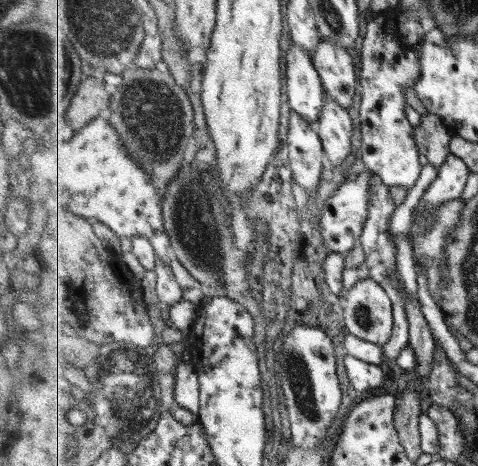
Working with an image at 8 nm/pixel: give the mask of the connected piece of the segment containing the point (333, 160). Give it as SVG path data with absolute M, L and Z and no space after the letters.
M326 94L316 129L326 152L326 163L341 166L351 154L354 131L353 119L347 109Z

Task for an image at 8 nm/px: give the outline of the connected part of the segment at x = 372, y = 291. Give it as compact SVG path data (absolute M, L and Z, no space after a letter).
M371 276L359 279L346 293L341 306L344 326L349 333L377 345L386 345L394 336L394 303L385 288Z

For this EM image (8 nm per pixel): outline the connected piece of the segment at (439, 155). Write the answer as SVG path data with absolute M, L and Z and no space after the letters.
M427 112L422 116L420 125L414 129L414 137L417 139L420 152L428 157L432 166L441 170L441 166L452 153L450 142L453 135L450 127L438 114Z

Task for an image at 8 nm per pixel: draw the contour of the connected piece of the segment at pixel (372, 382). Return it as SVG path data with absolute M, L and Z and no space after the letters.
M346 355L345 358L347 373L354 388L361 394L370 395L371 390L383 388L387 379L387 369L355 358L353 355Z

